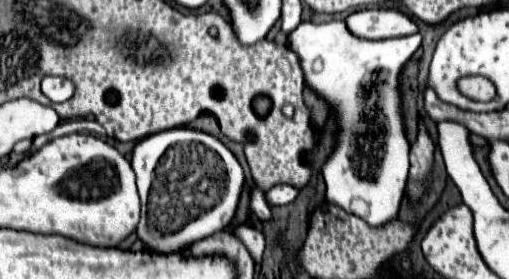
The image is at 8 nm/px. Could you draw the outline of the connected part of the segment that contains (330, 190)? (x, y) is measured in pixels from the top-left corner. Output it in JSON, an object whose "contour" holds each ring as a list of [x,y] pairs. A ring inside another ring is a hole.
{"contour":[[[332,20],[324,24],[302,22],[290,34],[290,48],[300,56],[304,78],[310,88],[322,96],[334,110],[340,126],[340,136],[336,150],[326,160],[322,174],[326,182],[326,200],[330,204],[340,206],[342,210],[368,220],[366,224],[372,228],[380,228],[388,224],[388,220],[398,216],[400,202],[408,182],[408,152],[410,142],[404,134],[402,112],[398,108],[400,94],[398,94],[398,74],[402,66],[412,58],[422,42],[420,34],[404,36],[404,38],[390,38],[390,40],[366,40],[350,34],[346,22]]]}

